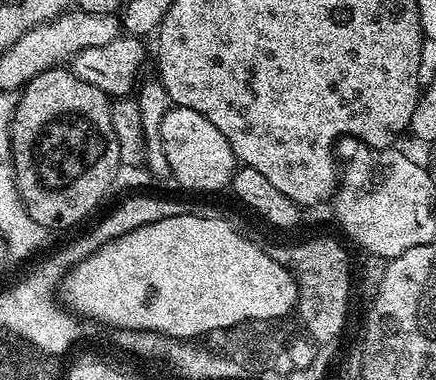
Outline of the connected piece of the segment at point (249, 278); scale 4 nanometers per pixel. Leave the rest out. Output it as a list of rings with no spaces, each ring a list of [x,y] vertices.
[[[187,211],[183,215],[175,215],[171,219],[159,219],[155,223],[149,223],[131,231],[127,235],[119,235],[119,239],[108,241],[103,247],[99,247],[79,262],[74,269],[69,270],[65,280],[65,293],[71,301],[70,306],[84,318],[100,323],[102,326],[114,325],[114,330],[142,329],[152,333],[160,333],[163,337],[175,337],[178,339],[197,339],[200,333],[213,333],[216,329],[226,331],[233,325],[241,322],[263,321],[275,322],[288,318],[297,306],[297,281],[287,267],[275,263],[271,255],[260,244],[248,241],[235,226],[221,217],[200,217],[193,211]]]

